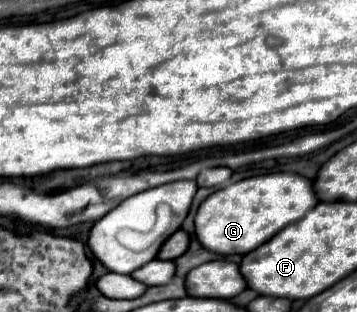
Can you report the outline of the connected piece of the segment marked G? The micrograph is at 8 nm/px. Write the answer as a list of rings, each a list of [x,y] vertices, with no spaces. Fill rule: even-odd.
[[[268,173],[242,179],[214,191],[198,207],[194,225],[200,245],[218,255],[246,255],[266,243],[288,223],[302,219],[318,205],[312,181],[296,173]]]

